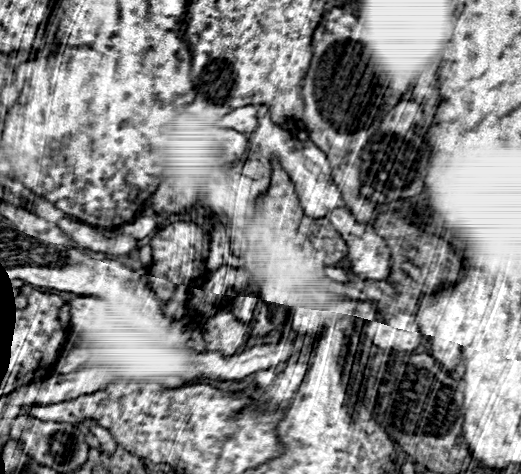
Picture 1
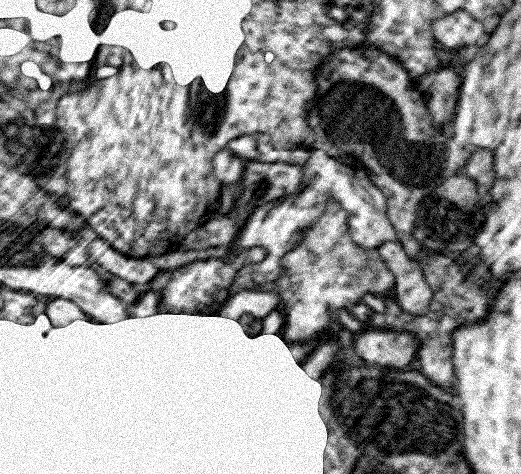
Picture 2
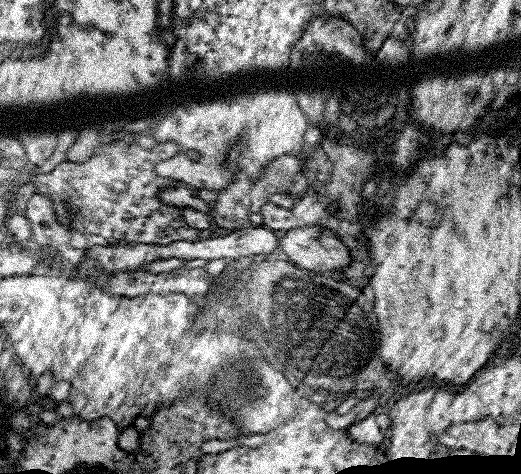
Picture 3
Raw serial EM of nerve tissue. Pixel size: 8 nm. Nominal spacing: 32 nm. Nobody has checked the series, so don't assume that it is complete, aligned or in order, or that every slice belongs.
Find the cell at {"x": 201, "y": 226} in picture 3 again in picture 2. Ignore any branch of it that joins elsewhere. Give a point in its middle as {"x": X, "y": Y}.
{"x": 273, "y": 322}

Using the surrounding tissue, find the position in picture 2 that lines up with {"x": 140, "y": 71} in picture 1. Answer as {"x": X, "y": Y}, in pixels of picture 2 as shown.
{"x": 150, "y": 91}

